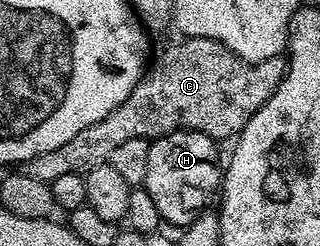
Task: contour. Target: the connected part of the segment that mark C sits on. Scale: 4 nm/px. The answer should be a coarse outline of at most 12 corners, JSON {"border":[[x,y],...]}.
{"border":[[213,39],[169,46],[101,123],[22,162],[48,183],[108,164],[125,139],[238,137],[284,58]]}

